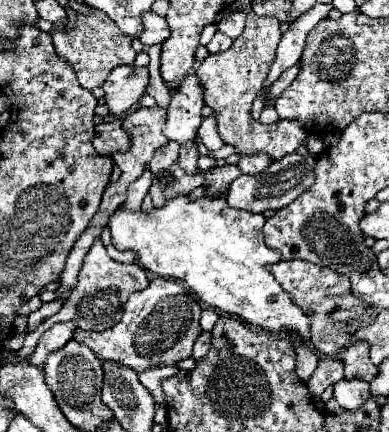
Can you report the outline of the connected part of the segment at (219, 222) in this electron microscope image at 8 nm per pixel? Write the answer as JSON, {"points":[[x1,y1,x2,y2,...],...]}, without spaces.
{"points":[[179,194,165,202,163,208,153,208,151,214,143,210,131,212,127,208,117,208,109,218,109,230,113,234,113,246,117,250,135,252,139,264,163,278,183,280,205,304,213,308,221,308,231,316,237,316,255,328,279,334,281,328,287,328,299,334,305,342,309,342,309,322,311,316,305,316,303,310,291,302,287,292,279,286,279,282,267,272,265,266,279,262,279,252,271,250,263,242,261,228,265,224,265,216,255,216,247,212,239,212,231,208,223,198,191,198,189,194]]}

